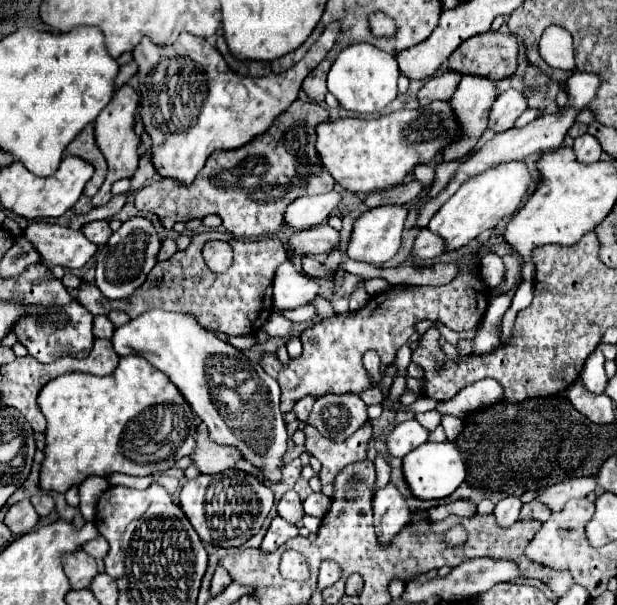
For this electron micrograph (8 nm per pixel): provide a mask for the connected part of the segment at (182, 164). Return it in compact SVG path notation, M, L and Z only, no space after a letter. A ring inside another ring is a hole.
M331 22L325 26L321 38L311 46L311 50L305 54L301 62L291 66L285 72L271 72L261 78L251 78L251 76L241 76L235 74L225 66L223 56L219 50L207 42L205 38L193 36L193 34L179 34L177 42L171 46L157 46L149 38L143 38L135 50L135 62L139 64L139 90L141 90L141 116L145 124L145 132L153 140L153 164L155 170L163 178L175 178L183 184L191 184L195 176L201 172L205 166L205 160L211 156L213 150L233 150L243 144L247 144L253 136L263 134L273 120L291 106L293 100L297 100L297 94L301 90L301 84L305 76L319 66L319 62L327 56L331 46L335 44L339 36L341 22Z

